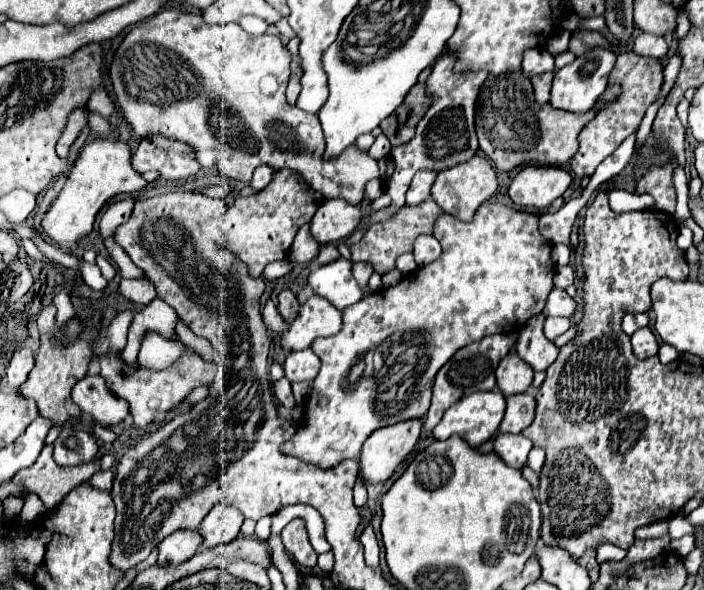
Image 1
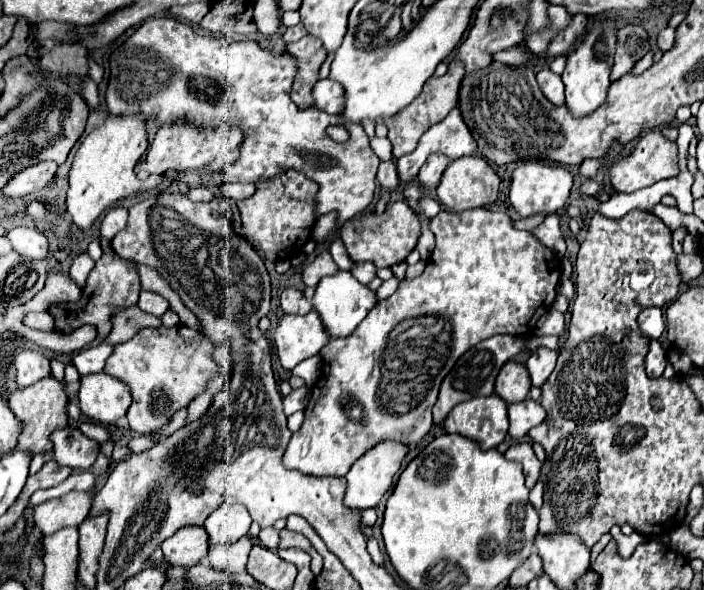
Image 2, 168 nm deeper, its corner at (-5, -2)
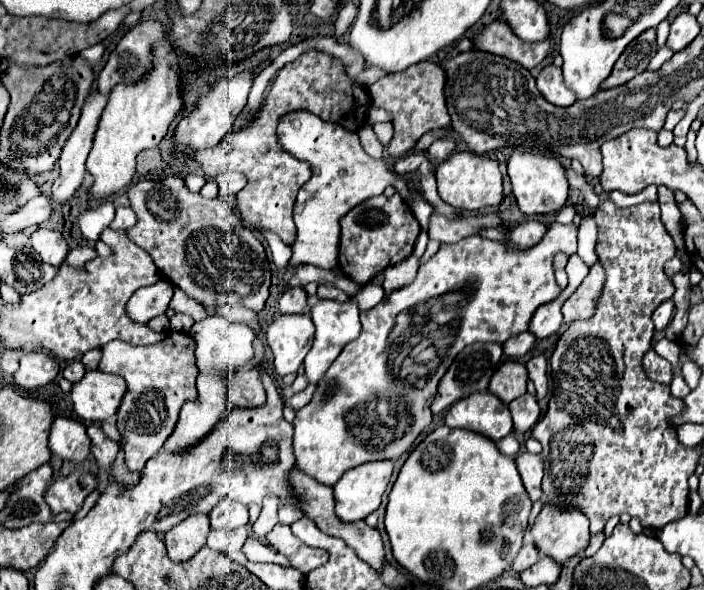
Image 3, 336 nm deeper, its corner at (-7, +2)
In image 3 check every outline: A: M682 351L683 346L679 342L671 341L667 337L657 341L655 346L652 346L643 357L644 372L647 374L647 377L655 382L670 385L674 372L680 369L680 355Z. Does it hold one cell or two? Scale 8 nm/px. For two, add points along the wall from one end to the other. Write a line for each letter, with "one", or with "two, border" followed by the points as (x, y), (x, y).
A: two, border (652, 346), (664, 357), (676, 370)

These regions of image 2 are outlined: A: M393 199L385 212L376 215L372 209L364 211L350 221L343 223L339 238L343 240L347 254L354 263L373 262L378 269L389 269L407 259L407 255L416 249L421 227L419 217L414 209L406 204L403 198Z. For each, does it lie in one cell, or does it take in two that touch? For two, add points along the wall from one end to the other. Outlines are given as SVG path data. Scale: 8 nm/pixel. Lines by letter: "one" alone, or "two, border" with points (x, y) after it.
A: one

